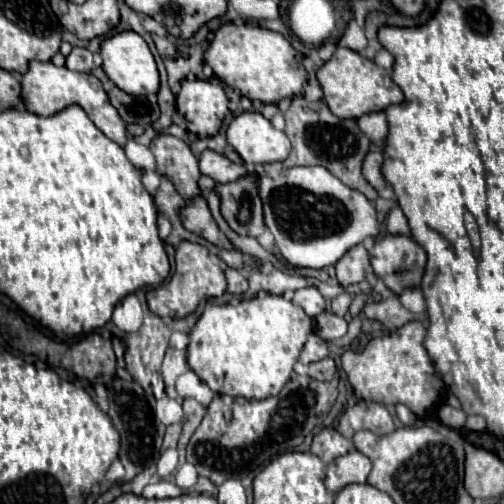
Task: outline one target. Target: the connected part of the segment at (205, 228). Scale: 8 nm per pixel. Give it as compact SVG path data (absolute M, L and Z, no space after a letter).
M203 196L195 198L193 202L189 202L183 212L181 212L181 218L183 218L183 226L199 236L203 236L207 242L219 246L219 248L233 248L233 244L225 238L225 234L219 230L219 226L215 224L209 208L207 208L207 202Z

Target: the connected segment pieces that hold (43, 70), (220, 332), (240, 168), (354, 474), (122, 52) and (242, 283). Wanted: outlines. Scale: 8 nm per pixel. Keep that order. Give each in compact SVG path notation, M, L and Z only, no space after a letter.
M33 60L29 64L29 70L23 76L23 102L27 106L29 112L39 114L39 116L53 116L57 112L61 112L63 108L71 106L71 104L79 104L89 118L95 122L95 126L113 142L117 142L119 146L125 146L129 136L127 136L127 126L121 120L119 112L111 106L107 92L103 90L101 82L93 76L93 74L85 74L85 72L73 72L69 68L57 68L51 62L39 62Z
M265 294L249 300L241 300L237 306L231 304L207 304L201 318L189 332L189 348L187 348L187 364L189 368L213 390L227 394L231 398L269 398L277 396L281 388L289 382L293 374L293 364L299 360L299 352L307 342L307 336L313 332L313 320L293 302L283 296Z
M203 150L199 156L199 172L213 178L215 182L233 182L245 174L251 174L251 170L243 164L235 164L227 160L223 154L217 154L213 150Z
M351 450L329 464L325 486L329 492L339 492L347 484L365 482L369 472L371 472L371 460L357 450Z
M119 32L111 38L107 38L101 44L101 56L103 56L103 70L105 74L123 90L133 96L147 96L157 94L159 90L159 72L155 58L147 46L147 42L137 32Z
M227 268L225 270L225 278L227 278L227 290L231 294L243 294L247 290L247 278L239 270Z

